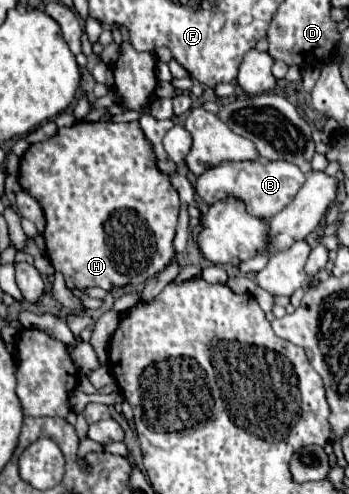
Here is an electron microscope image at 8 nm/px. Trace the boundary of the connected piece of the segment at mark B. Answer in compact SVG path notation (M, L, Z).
M222 161L210 169L206 169L202 175L196 177L194 189L196 195L206 205L214 205L216 201L224 201L230 195L244 201L246 211L258 219L270 219L278 211L282 211L300 191L304 183L304 173L288 161Z

